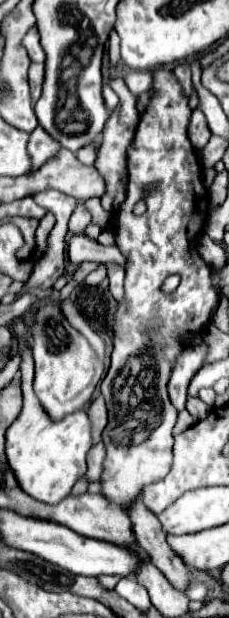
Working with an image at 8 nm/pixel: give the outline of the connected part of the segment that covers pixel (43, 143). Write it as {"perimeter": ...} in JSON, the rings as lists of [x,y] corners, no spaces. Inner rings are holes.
{"perimeter":[[[41,126],[30,133],[28,152],[32,154],[34,170],[36,170],[36,166],[42,166],[48,158],[52,158],[52,154],[56,154],[56,148],[60,148],[60,144],[56,144],[56,140],[52,136],[48,136]]]}

